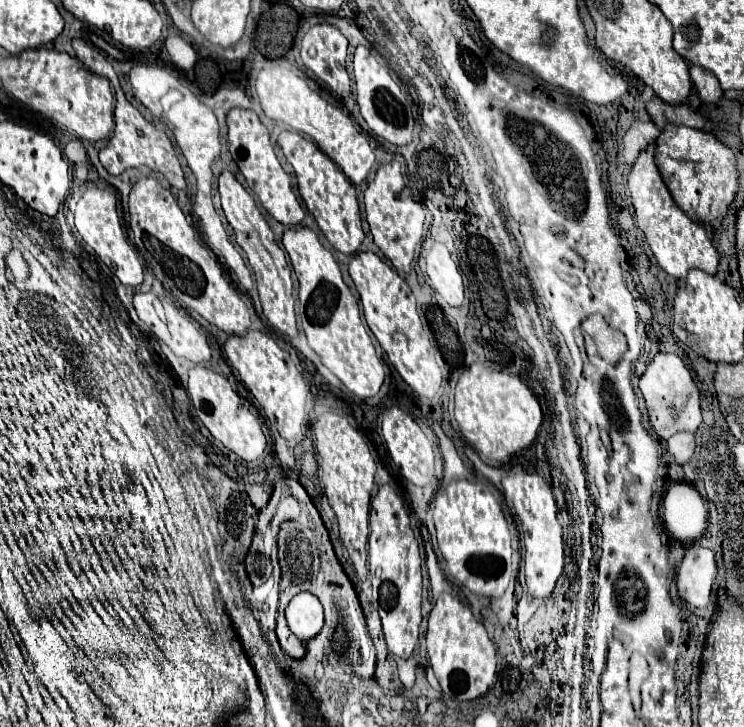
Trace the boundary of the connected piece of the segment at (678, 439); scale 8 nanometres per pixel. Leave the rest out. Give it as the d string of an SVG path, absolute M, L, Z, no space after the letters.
M676 433L666 441L666 447L678 465L686 465L694 453L694 435L692 433Z

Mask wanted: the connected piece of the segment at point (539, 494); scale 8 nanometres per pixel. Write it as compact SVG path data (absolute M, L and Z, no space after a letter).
M515 464L502 478L502 488L506 499L512 501L514 511L520 519L524 537L524 569L526 585L532 597L548 599L556 587L556 581L564 567L564 543L562 529L557 519L556 501L552 488L537 473L528 473L520 464Z

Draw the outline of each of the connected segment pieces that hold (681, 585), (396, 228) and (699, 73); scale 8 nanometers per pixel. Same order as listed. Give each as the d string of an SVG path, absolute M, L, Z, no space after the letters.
M690 545L676 575L680 599L696 609L706 607L714 579L716 561L712 549L706 549L702 545Z
M398 161L386 163L376 171L374 181L364 193L366 221L374 235L374 243L392 261L392 265L404 273L412 271L412 261L416 257L416 247L424 235L424 207L408 193L406 181Z
M690 65L690 77L692 77L692 83L704 103L716 103L722 97L722 89L718 85L718 79L710 71Z

